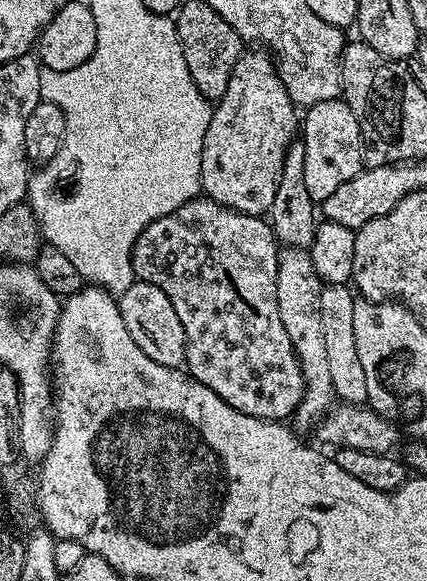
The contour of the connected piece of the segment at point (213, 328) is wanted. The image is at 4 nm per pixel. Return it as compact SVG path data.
M195 197L146 226L134 243L132 265L138 279L164 289L176 308L180 325L184 325L188 374L240 413L286 421L300 405L306 386L292 341L280 321L276 301L279 254L280 244L265 218L246 215L209 197Z

